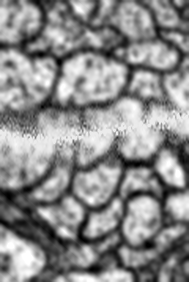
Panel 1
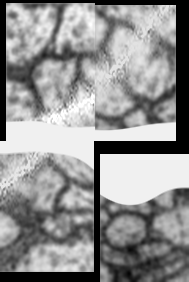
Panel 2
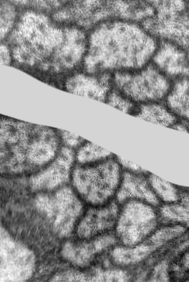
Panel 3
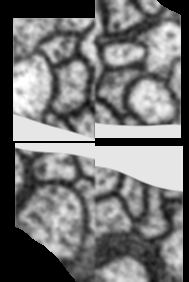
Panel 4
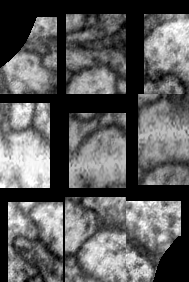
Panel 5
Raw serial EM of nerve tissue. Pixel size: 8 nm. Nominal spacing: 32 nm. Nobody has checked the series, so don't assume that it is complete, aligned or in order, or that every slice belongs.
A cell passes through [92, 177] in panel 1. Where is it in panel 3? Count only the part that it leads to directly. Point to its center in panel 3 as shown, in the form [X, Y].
[95, 185]

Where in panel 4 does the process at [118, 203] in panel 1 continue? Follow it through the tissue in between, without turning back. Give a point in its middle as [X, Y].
[133, 192]

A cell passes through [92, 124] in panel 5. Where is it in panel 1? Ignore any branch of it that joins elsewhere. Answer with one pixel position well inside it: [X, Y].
[138, 179]

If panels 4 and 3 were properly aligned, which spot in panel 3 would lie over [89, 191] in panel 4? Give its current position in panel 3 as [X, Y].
[65, 161]

